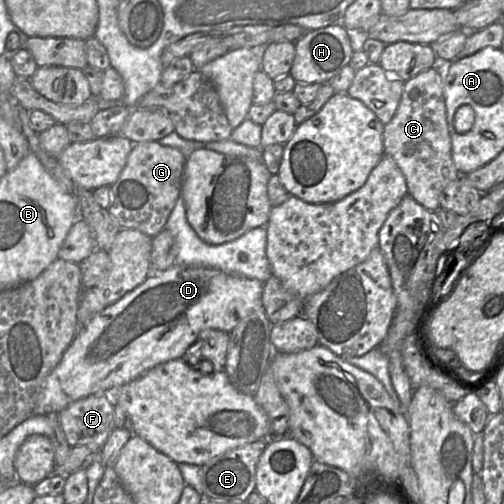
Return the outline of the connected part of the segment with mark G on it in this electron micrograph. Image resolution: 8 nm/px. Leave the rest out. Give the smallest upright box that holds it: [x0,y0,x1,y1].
[107,141,186,238]

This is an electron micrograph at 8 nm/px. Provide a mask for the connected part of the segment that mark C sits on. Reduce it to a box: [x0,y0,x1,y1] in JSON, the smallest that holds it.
[383,64,460,213]

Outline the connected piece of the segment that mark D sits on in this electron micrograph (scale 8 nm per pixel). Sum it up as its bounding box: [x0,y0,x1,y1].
[33,264,264,416]

